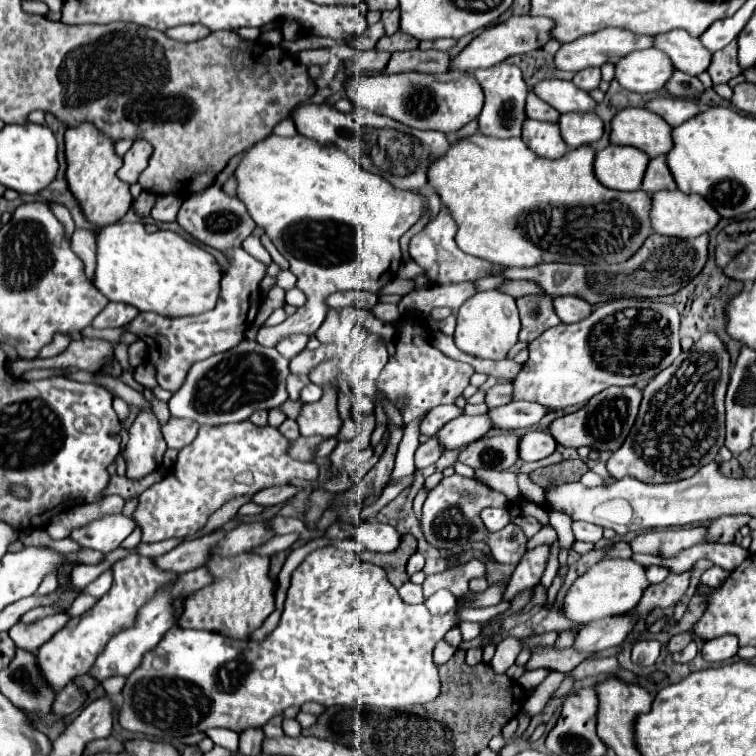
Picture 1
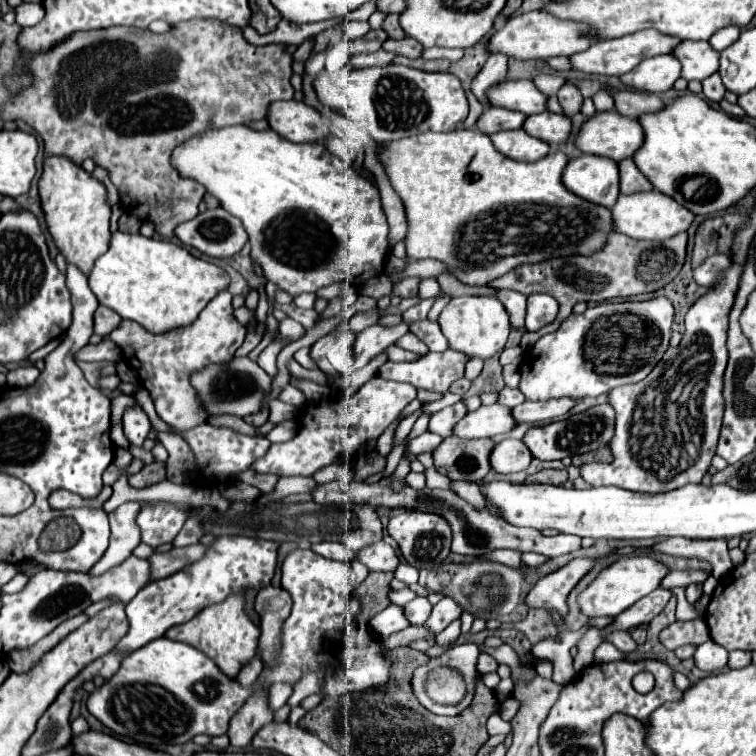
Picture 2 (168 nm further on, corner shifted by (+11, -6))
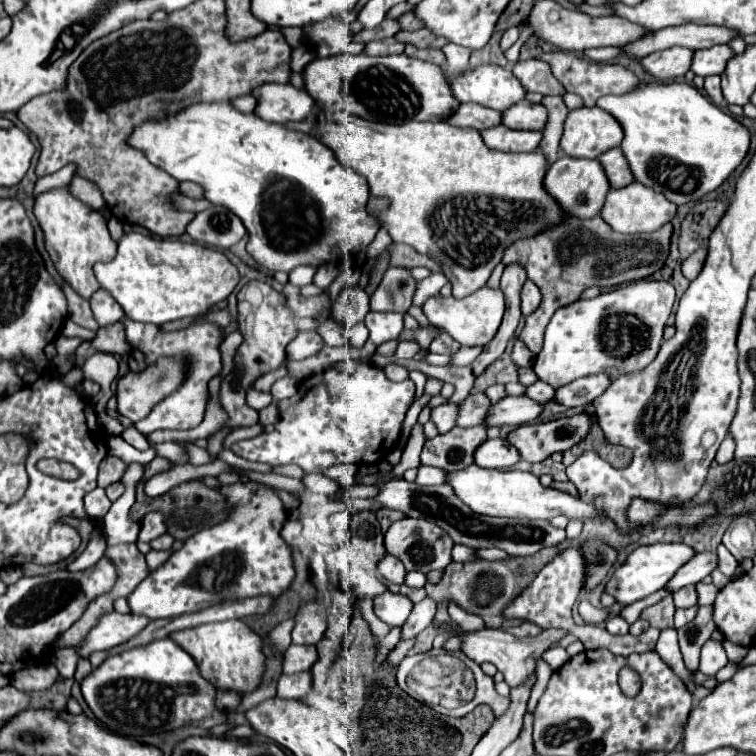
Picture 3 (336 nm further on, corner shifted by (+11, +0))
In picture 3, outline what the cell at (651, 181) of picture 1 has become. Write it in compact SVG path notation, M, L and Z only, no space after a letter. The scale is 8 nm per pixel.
M613 147L609 151L605 151L605 155L599 155L599 163L609 179L611 189L619 189L625 187L629 183L633 183L633 175L631 169L621 153L621 147Z

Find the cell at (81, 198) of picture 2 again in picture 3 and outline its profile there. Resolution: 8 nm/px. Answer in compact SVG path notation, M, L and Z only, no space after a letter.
M67 187L51 189L35 199L33 215L39 221L45 237L45 249L53 261L57 273L73 287L77 295L83 299L91 299L91 295L99 289L99 281L95 279L93 265L97 261L109 261L117 253L117 243L111 239L109 229L103 217L83 205L79 199L71 197Z

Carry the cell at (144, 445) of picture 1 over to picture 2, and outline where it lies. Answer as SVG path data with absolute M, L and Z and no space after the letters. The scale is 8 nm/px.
M131 407L131 409L125 411L123 431L125 431L125 437L127 437L129 445L143 447L149 431L151 431L151 423L149 423L149 419L147 419L147 415L141 407Z

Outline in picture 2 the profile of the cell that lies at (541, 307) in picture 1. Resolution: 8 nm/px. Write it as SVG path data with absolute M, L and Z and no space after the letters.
M501 289L497 291L497 299L503 303L503 307L509 313L509 321L513 329L525 329L525 307L527 307L527 297L511 291L511 289Z

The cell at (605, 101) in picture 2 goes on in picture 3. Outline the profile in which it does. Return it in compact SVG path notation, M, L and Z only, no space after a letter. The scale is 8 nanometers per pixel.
M685 81L643 83L637 91L631 91L629 95L601 97L597 101L597 107L613 115L623 127L625 137L621 141L621 149L629 163L629 169L633 171L633 179L643 183L645 187L661 191L675 205L693 203L709 191L717 189L737 169L737 165L749 151L749 131Z

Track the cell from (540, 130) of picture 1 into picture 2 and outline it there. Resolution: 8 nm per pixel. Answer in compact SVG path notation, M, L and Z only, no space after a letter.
M525 129L499 131L499 133L493 133L489 137L491 137L497 151L501 151L503 155L517 159L517 161L533 163L533 161L539 161L541 157L545 157L551 151L551 147L545 141L531 137Z

